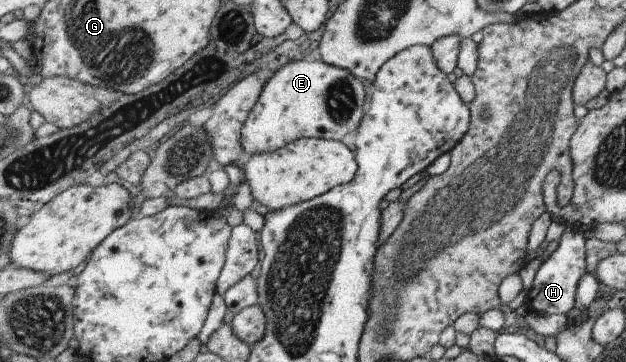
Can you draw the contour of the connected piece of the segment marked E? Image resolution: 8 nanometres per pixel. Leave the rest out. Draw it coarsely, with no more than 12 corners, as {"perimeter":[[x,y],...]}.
{"perimeter":[[324,60],[270,75],[244,124],[250,156],[353,138],[369,86]]}

